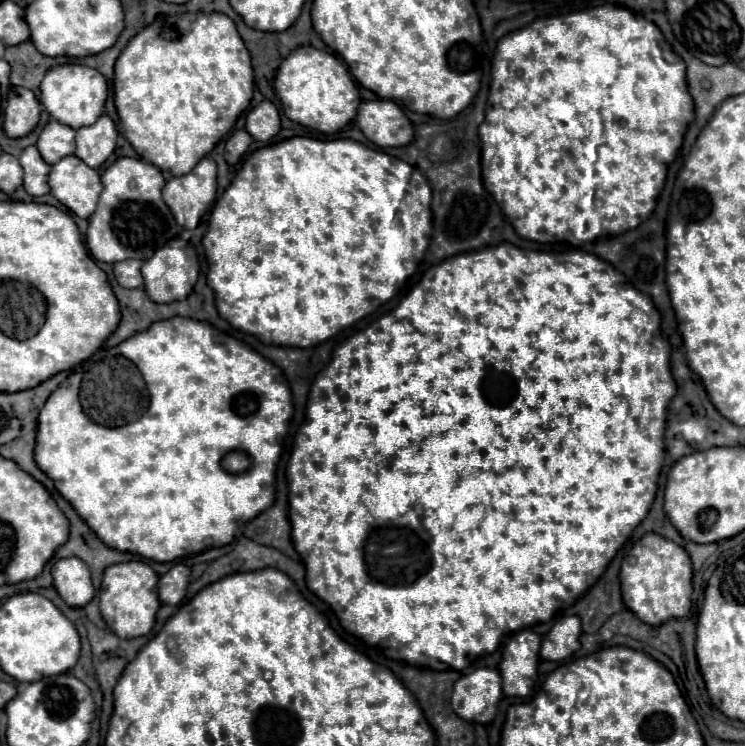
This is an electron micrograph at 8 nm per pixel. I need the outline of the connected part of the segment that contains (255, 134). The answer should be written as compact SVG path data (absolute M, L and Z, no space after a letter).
M270 100L260 102L256 108L252 108L248 112L246 130L250 132L250 136L254 140L260 140L260 142L272 140L280 132L280 112L278 112L278 108Z

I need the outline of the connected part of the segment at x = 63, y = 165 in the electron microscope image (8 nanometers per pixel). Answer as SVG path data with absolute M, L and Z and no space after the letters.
M66 156L52 164L48 184L52 188L52 196L78 218L90 218L96 210L96 202L102 192L100 174L80 158Z

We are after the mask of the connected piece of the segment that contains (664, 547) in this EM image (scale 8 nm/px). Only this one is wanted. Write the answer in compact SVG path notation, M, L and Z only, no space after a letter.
M644 534L634 548L630 558L626 556L620 568L622 600L638 620L658 626L670 618L682 618L690 610L692 602L692 562L686 550L660 534Z

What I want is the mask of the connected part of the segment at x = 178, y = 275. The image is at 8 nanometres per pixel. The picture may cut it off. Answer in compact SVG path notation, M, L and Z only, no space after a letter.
M174 238L166 243L162 250L154 253L154 258L146 260L142 266L142 278L148 296L158 302L174 302L174 300L184 300L195 286L199 276L199 265L193 246L180 238Z

